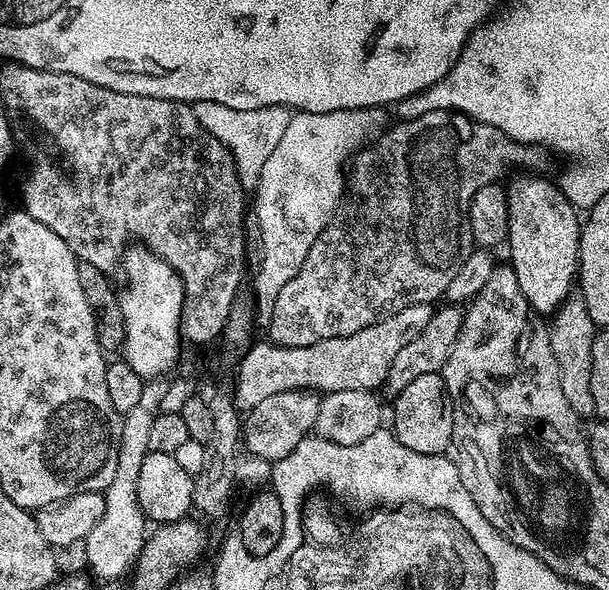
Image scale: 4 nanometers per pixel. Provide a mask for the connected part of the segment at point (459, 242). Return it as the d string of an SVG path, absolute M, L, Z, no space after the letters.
M435 109L434 111L426 111L426 115L415 114L407 119L400 119L400 122L393 129L391 127L385 128L376 139L377 141L369 149L362 150L363 148L361 148L351 158L350 168L346 173L348 214L345 217L337 216L329 221L328 226L322 231L322 235L318 235L318 239L314 239L314 247L310 247L310 255L306 255L306 263L302 263L298 275L294 275L294 279L290 279L290 283L286 283L286 287L282 287L282 291L278 291L278 299L272 308L272 316L266 321L266 325L268 325L267 340L271 344L282 347L306 347L326 339L354 335L354 331L362 331L362 327L370 327L390 315L402 311L402 307L439 302L443 298L446 287L450 287L454 275L458 275L462 263L474 248L468 212L477 191L487 185L497 184L501 180L500 176L507 169L527 171L532 175L539 174L547 167L548 157L550 158L549 150L542 145L523 145L521 141L510 139L505 133L498 131L498 127L487 125L481 121L473 121L466 114L457 113L451 109Z

